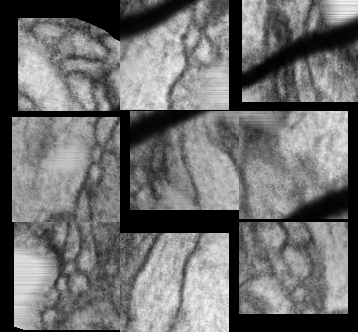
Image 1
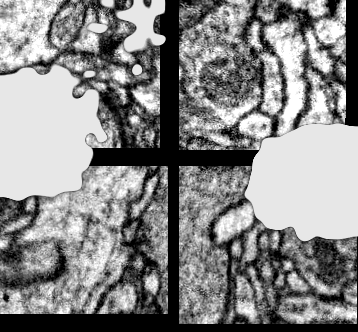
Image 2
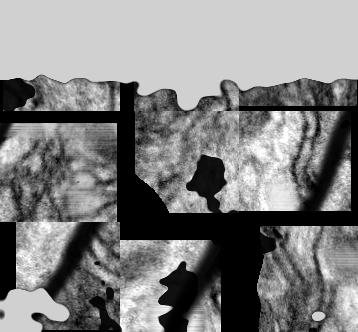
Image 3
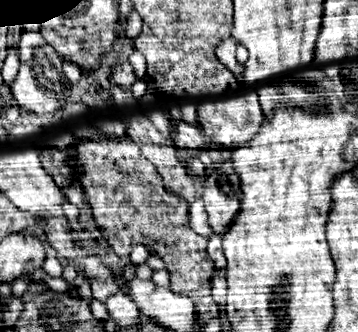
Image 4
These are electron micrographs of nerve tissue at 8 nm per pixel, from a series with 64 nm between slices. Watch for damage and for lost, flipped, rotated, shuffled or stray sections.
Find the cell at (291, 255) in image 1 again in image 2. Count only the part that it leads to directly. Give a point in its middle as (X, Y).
(257, 127)

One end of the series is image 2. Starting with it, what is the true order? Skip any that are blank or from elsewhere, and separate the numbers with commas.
2, 3, 4, 1

